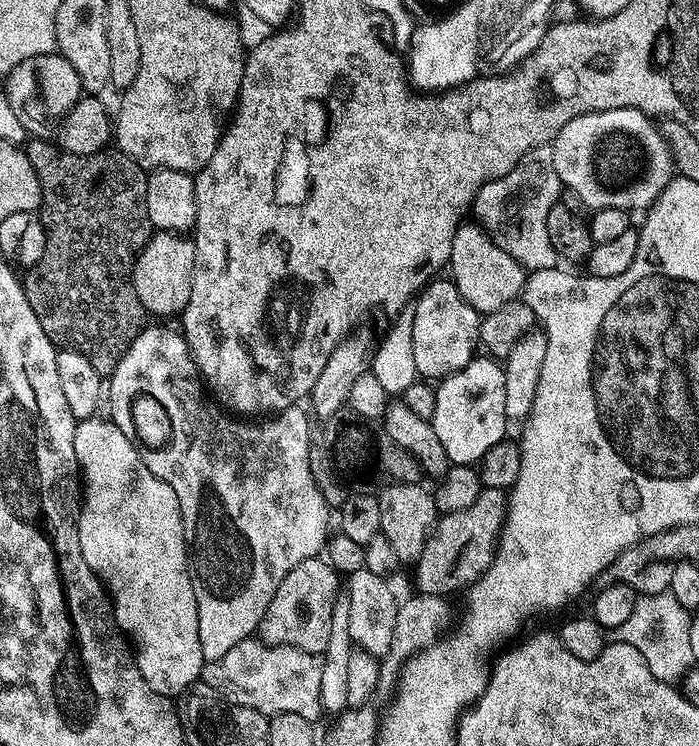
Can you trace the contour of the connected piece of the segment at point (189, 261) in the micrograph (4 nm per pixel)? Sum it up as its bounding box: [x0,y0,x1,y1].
[132,232,196,317]

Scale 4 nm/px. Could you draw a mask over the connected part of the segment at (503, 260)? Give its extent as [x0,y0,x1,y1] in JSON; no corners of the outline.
[450,222,526,315]

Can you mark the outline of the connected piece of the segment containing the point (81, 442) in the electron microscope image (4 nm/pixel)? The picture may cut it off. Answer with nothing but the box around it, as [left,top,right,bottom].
[74,418,206,698]

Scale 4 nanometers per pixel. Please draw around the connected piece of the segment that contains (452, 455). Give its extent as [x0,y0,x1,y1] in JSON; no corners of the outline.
[431,358,510,465]

